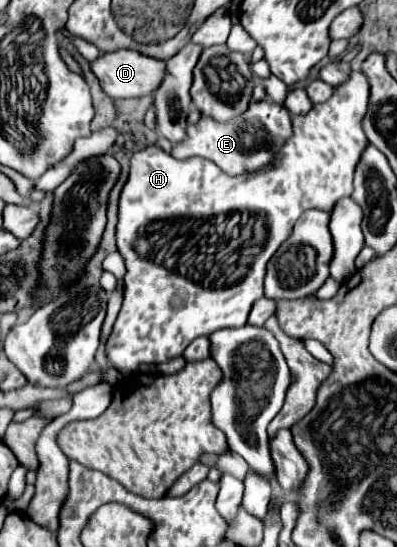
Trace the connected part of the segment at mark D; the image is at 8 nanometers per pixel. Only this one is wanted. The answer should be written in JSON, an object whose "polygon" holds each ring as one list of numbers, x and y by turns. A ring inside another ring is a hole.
{"polygon":[[119,49,113,53,105,53,103,57,99,57,97,61,91,63,93,73,97,75,97,79,101,81,101,87,107,95,111,95,113,99,125,99,125,97,145,97,155,93,155,89,159,89,159,81,163,81,163,73,165,69,165,61,147,57,139,51,131,51,131,49]]}

